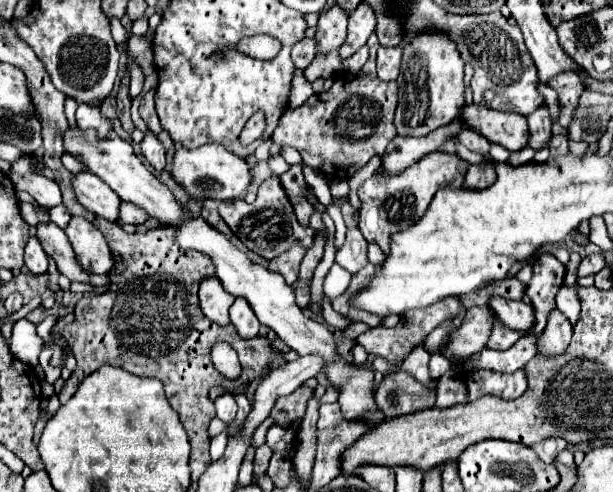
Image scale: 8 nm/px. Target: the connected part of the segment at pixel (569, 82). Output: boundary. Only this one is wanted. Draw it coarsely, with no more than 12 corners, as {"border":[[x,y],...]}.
{"border":[[576,74],[556,76],[560,126],[570,128],[584,86]]}

